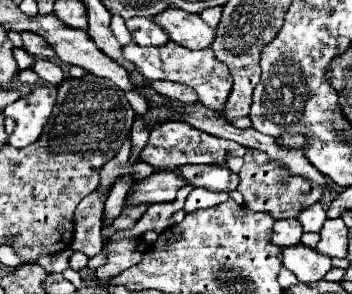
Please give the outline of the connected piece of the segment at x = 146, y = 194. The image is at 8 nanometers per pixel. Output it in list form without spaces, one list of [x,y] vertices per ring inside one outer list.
[[[157,171],[149,179],[143,179],[141,183],[137,183],[137,187],[131,187],[131,195],[127,199],[127,207],[141,205],[145,201],[151,201],[151,203],[173,201],[177,191],[185,183],[187,181],[181,175],[177,175],[175,171]]]

